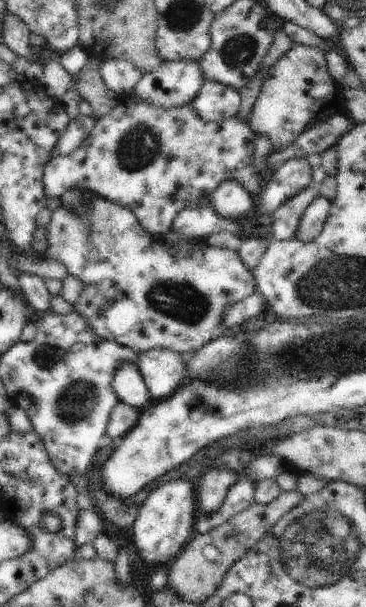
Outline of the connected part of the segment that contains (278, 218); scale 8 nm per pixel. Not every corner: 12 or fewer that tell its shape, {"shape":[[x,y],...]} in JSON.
{"shape":[[313,183],[273,215],[274,240],[297,238],[301,219],[318,196]]}

